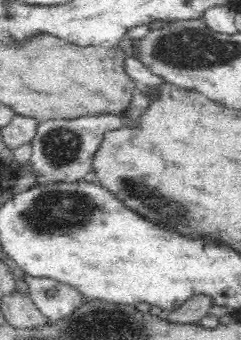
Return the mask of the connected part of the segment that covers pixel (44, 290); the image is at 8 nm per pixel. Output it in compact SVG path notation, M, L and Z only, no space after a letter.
M26 273L24 280L29 285L32 301L50 323L65 319L86 301L78 288L68 283L29 273Z

